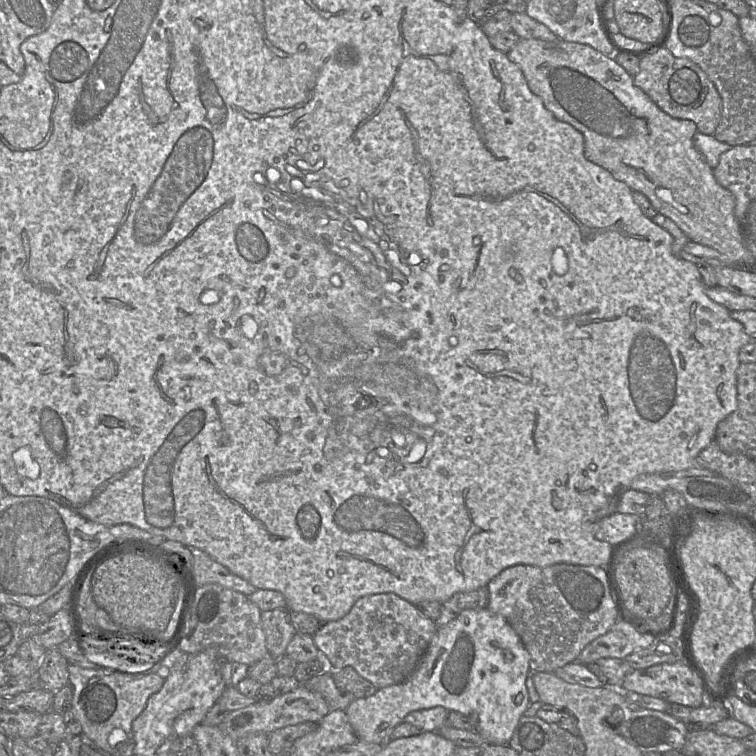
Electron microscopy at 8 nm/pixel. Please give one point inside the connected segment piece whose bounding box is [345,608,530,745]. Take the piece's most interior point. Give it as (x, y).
(477, 665)

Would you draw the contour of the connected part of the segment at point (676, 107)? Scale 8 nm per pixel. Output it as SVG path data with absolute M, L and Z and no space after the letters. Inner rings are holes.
M666 47L662 48L640 59L640 69L633 81L669 116L691 120L698 132L714 134L721 119L721 96L706 73L688 58L676 57Z

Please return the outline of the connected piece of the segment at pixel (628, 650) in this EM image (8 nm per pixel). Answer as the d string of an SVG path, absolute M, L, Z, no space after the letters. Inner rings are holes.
M618 620L605 634L590 642L578 656L578 662L587 665L599 658L625 657L637 650L649 647L655 638L642 634L629 623Z

